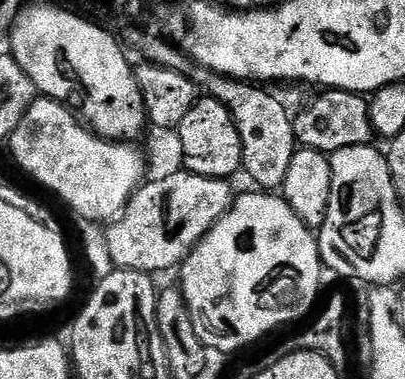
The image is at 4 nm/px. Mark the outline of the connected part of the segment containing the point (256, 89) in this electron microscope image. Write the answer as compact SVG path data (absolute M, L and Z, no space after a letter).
M206 70L196 73L193 76L196 85L202 91L204 88L210 99L220 100L225 110L229 110L241 138L242 171L247 172L248 178L255 183L252 185L263 190L282 189L285 174L289 172L289 162L293 162L293 154L297 150L292 113L287 113L282 102L263 89L266 87L244 80L230 80L227 76L217 76Z

